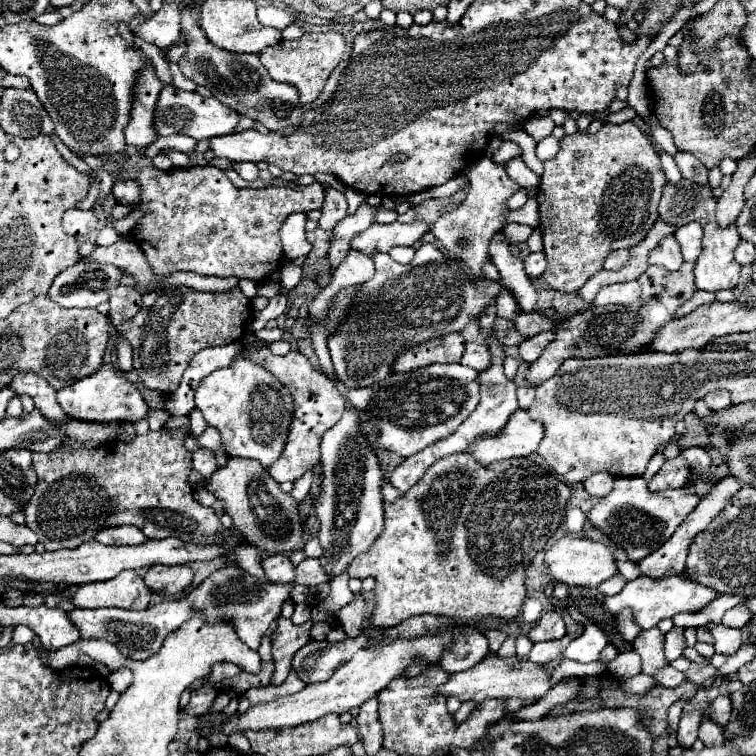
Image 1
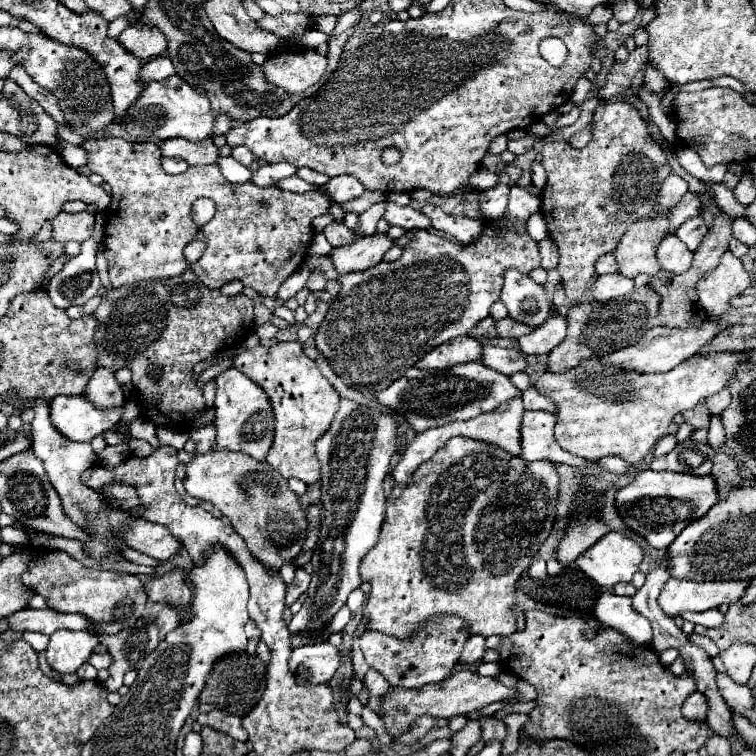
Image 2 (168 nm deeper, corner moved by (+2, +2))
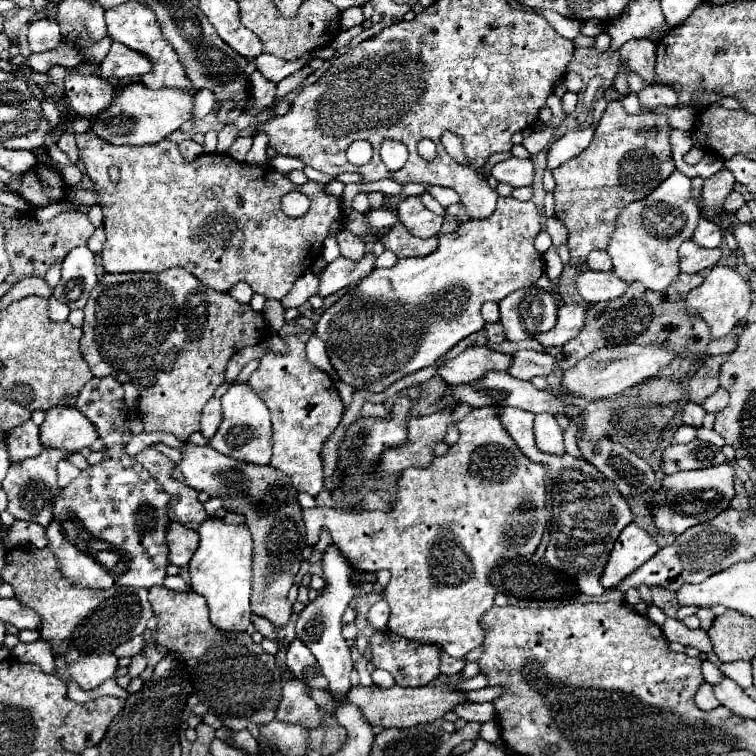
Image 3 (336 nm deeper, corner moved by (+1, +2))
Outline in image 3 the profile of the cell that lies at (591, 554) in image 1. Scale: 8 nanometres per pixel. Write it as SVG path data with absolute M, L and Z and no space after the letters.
M628 524L620 538L614 544L610 560L600 578L604 588L612 588L626 576L630 576L636 568L640 568L646 560L650 560L658 552L656 540L636 524Z

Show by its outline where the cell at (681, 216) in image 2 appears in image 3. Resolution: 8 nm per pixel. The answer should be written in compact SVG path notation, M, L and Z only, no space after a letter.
M722 168L718 174L704 180L702 188L702 200L704 200L704 216L708 220L714 220L716 214L722 210L722 204L726 196L732 192L736 180L728 168Z

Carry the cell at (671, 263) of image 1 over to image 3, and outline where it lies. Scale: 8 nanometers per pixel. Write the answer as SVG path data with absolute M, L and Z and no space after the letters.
M686 240L680 246L678 254L680 254L680 270L686 272L686 274L696 274L696 272L710 270L722 258L722 250L720 248L716 248L716 250L700 248L692 240Z

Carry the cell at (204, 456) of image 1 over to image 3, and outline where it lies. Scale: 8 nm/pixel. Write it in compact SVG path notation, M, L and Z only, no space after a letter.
M210 398L208 404L202 410L202 434L206 438L210 438L212 434L216 434L218 426L222 420L222 406L220 406L220 398Z

